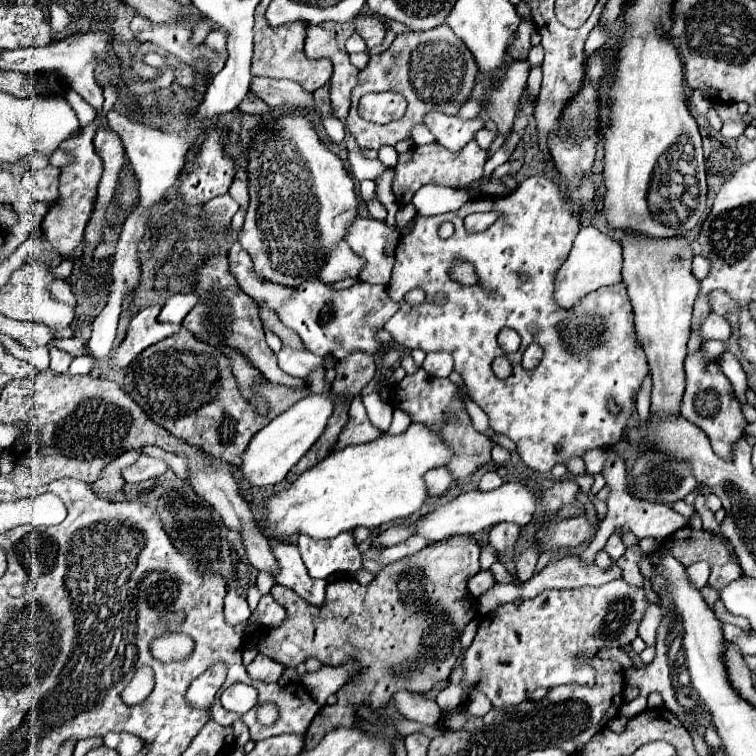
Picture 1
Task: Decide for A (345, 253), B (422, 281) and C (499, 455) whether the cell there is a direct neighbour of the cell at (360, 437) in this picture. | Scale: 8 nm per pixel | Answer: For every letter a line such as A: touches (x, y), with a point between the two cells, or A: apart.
A: apart
B: apart
C: apart

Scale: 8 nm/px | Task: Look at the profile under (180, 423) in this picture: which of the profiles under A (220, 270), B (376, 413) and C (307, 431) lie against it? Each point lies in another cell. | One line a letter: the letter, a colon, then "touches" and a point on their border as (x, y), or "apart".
A: touches (197, 338)
B: apart
C: touches (269, 422)

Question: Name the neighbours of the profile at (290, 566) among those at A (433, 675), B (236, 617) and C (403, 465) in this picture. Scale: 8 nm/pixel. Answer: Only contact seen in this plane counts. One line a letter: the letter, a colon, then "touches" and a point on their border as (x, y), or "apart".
A: touches (302, 597)
B: apart
C: touches (281, 540)

